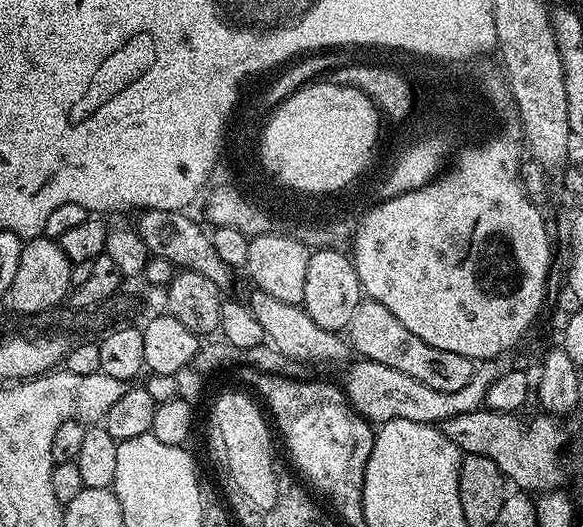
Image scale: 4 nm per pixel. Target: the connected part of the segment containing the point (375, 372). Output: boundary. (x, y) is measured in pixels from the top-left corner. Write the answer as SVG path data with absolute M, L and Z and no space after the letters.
M358 358L356 362L348 368L350 371L345 375L345 398L373 425L389 423L392 419L440 425L459 413L482 410L491 381L498 379L503 372L500 358L482 359L474 366L471 381L467 381L463 389L440 391L431 389L431 385L423 385L423 381L415 381L415 377L407 377L407 373L399 373L399 369L379 365L370 359Z

